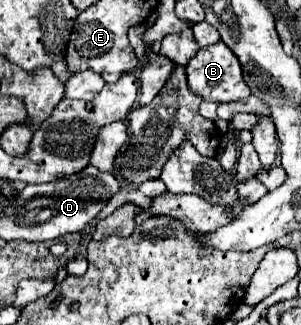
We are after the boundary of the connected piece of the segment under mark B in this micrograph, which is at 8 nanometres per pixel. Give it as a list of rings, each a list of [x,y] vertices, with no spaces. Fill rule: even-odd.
[[[220,40],[212,46],[200,48],[198,54],[188,62],[186,66],[186,76],[192,92],[202,96],[204,100],[218,100],[218,102],[230,102],[230,100],[240,100],[250,96],[250,88],[242,78],[242,66],[236,54]]]

